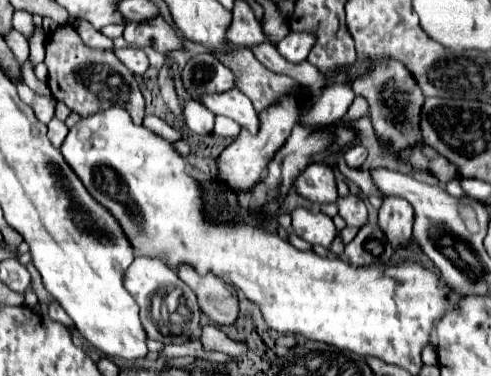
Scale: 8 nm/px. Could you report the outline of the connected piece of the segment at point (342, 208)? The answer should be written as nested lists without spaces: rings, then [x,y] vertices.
[[[357,195],[339,197],[339,213],[349,227],[359,229],[359,227],[367,225],[367,205]]]

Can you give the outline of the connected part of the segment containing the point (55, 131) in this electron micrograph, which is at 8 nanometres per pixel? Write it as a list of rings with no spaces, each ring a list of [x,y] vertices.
[[[53,117],[51,121],[49,121],[49,131],[47,131],[47,137],[49,137],[49,141],[55,145],[55,147],[61,147],[61,143],[63,143],[63,139],[65,139],[65,135],[67,135],[67,125],[61,121],[61,119],[57,119],[57,117]]]

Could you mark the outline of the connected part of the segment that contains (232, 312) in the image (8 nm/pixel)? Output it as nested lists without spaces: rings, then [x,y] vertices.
[[[169,265],[177,273],[181,281],[185,281],[197,295],[201,311],[219,325],[229,325],[237,319],[239,307],[237,307],[237,295],[235,291],[227,289],[227,285],[215,277],[213,273],[199,275],[191,265]]]

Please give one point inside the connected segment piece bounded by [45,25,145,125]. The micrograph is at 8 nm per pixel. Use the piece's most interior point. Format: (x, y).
(87, 80)

